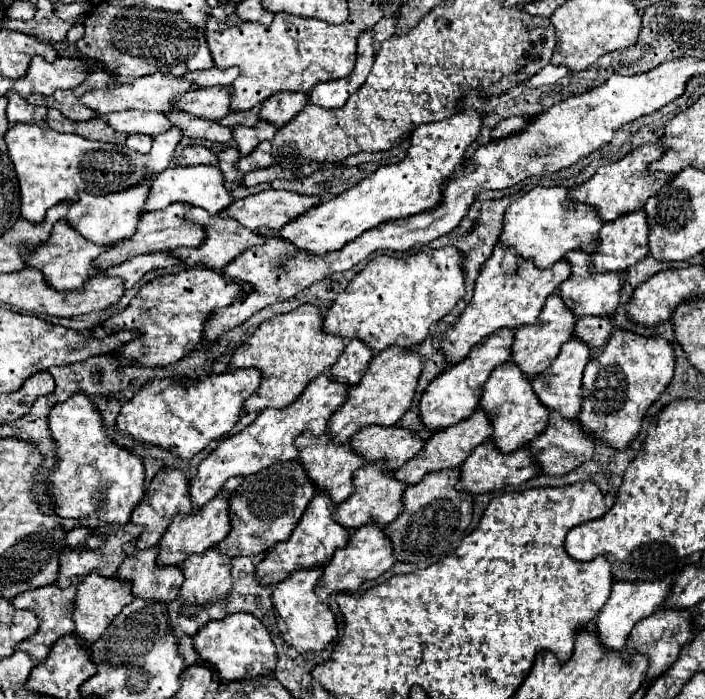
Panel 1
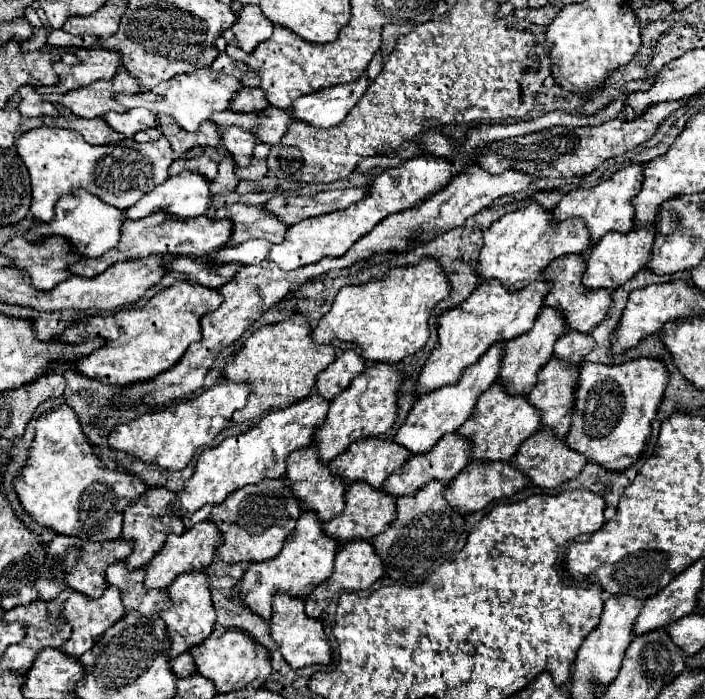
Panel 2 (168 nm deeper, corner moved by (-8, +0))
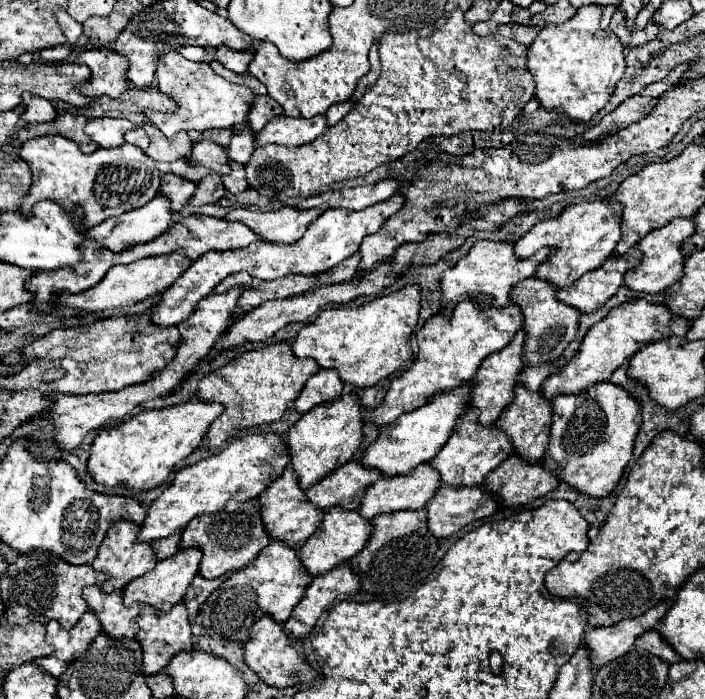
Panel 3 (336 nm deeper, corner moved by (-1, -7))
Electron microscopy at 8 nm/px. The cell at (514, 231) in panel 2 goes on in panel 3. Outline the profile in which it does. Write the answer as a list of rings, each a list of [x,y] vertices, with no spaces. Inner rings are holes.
[[[477,241],[475,247],[457,261],[455,267],[447,269],[439,279],[441,287],[441,313],[445,317],[453,315],[453,307],[465,299],[477,301],[481,307],[503,307],[509,305],[509,291],[515,283],[533,277],[535,269],[547,259],[551,249],[541,249],[529,259],[517,259],[513,253],[513,243],[493,243],[493,241]],[[477,295],[485,295],[491,299],[477,299]]]

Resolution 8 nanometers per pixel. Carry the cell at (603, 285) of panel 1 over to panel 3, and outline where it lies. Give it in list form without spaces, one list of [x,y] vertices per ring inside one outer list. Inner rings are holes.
[[[529,277],[521,283],[517,283],[511,289],[509,297],[523,313],[523,331],[527,335],[525,343],[523,343],[523,369],[557,361],[561,357],[561,353],[565,351],[565,347],[575,339],[581,313],[575,311],[575,307],[567,307],[567,305],[559,303],[557,289],[535,277]]]

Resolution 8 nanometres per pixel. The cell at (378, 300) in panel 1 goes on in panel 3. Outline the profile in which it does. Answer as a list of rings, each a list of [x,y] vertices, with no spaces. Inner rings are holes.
[[[407,285],[391,295],[377,297],[361,307],[335,305],[323,309],[317,319],[305,325],[291,349],[295,357],[311,357],[321,369],[337,369],[343,383],[367,389],[377,385],[381,379],[395,373],[407,361],[411,361],[411,333],[419,317],[419,287]]]

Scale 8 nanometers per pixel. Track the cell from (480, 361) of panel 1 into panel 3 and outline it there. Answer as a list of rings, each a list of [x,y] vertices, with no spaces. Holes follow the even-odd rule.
[[[465,383],[463,387],[457,387],[453,391],[447,391],[447,393],[439,393],[433,397],[431,403],[395,419],[385,429],[381,429],[377,441],[371,443],[363,451],[361,463],[367,469],[375,469],[385,477],[395,477],[395,475],[405,475],[405,473],[413,471],[415,465],[431,461],[437,455],[437,451],[441,451],[441,447],[449,439],[449,435],[453,433],[453,427],[455,427],[457,419],[461,417],[461,413],[467,409],[467,405],[469,405],[467,393],[471,393],[469,383]]]

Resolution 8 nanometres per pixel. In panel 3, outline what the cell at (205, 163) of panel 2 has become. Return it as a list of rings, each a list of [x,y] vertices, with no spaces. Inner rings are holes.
[[[169,173],[169,175],[163,175],[159,193],[163,193],[171,201],[171,209],[177,213],[191,199],[195,189],[197,189],[197,185],[193,181],[187,181],[187,179],[181,179],[181,177]]]

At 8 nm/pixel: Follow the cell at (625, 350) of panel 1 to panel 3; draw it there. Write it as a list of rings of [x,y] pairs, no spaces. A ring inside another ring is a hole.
[[[605,381],[579,395],[557,395],[553,399],[553,425],[549,445],[541,463],[551,469],[561,483],[591,497],[607,497],[623,475],[631,459],[635,435],[641,425],[639,403],[621,387]]]

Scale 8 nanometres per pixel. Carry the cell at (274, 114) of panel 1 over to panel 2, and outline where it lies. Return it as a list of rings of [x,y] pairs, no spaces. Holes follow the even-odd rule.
[[[274,106],[260,112],[260,122],[256,134],[262,136],[262,142],[276,144],[284,134],[286,128],[292,124],[294,118],[290,118],[288,110],[276,110]]]

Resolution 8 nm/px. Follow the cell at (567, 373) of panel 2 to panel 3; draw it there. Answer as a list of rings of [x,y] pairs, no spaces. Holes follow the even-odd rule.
[[[517,385],[515,387],[515,399],[511,401],[511,405],[507,405],[501,411],[499,419],[495,421],[495,427],[505,431],[505,435],[509,437],[509,441],[513,445],[515,455],[519,455],[523,461],[537,463],[543,457],[543,451],[547,449],[547,443],[549,443],[551,415],[553,415],[551,403],[539,391],[533,393],[533,391],[527,391],[525,387],[521,387],[521,385]]]

